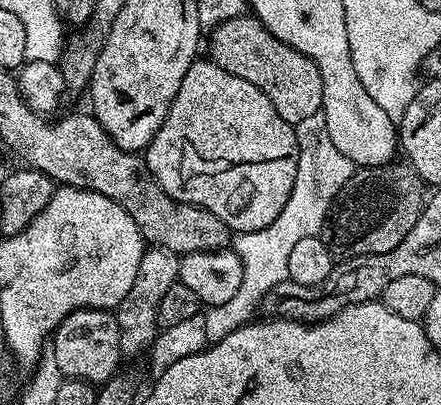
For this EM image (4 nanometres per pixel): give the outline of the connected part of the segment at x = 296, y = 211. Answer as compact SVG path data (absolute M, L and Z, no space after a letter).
M322 111L296 123L295 135L298 144L298 162L293 190L277 220L258 230L261 234L271 236L273 252L269 254L273 254L273 260L285 260L287 266L289 266L290 250L294 249L298 241L315 238L322 233L336 196L355 171L354 162L339 153L329 139L329 130Z

